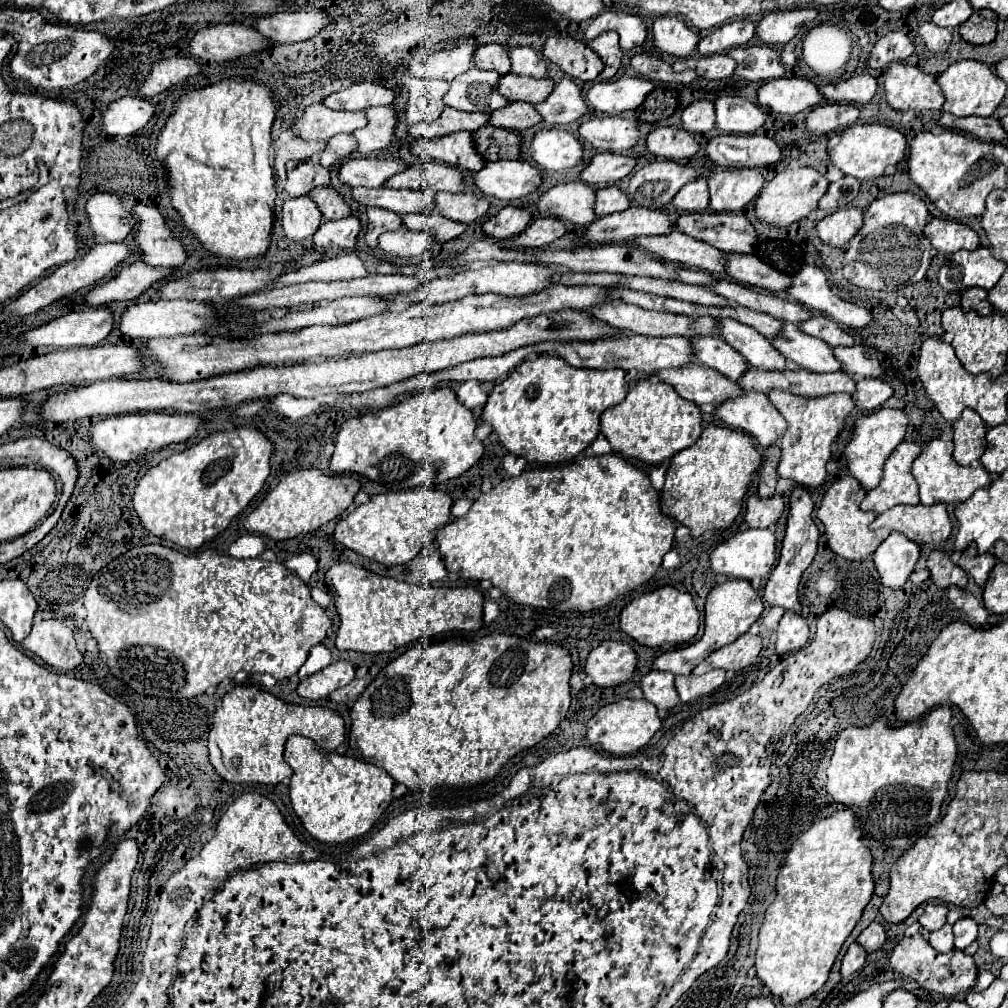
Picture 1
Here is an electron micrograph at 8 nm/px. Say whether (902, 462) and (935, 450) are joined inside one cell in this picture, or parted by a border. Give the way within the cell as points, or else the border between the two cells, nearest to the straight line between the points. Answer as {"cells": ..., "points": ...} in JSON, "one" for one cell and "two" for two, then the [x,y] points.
{"cells":"two","points":[[921,504],[918,482],[912,473],[912,465],[922,452],[923,446]]}

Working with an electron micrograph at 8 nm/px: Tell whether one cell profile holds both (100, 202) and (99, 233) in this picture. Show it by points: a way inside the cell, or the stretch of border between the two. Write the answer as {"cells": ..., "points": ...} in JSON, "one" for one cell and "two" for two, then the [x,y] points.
{"cells":"one","points":[[105,218]]}

